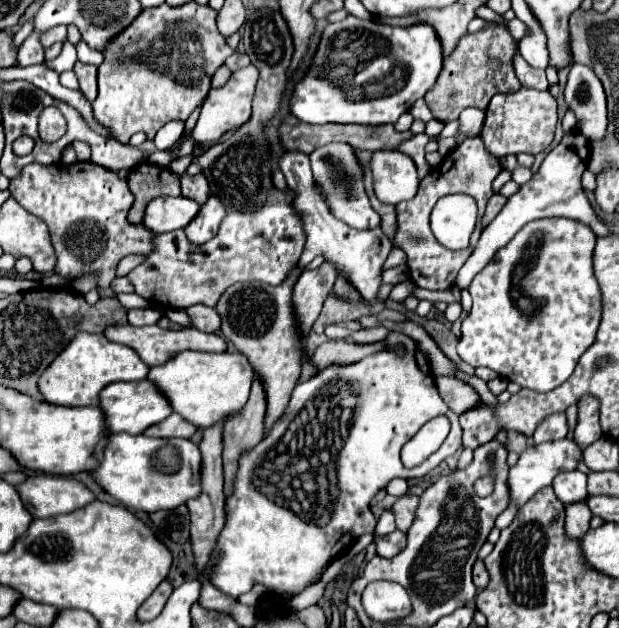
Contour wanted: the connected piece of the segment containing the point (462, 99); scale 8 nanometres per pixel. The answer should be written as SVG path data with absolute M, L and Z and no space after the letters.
M488 22L484 28L476 34L462 36L456 50L444 60L444 68L434 84L434 88L424 96L428 108L432 110L434 118L442 122L456 120L458 114L468 108L480 108L484 110L490 102L490 98L496 94L492 92L492 86L498 92L516 92L520 90L520 82L514 74L514 56L518 54L518 40L514 40L508 32L508 28L502 28L502 24Z

